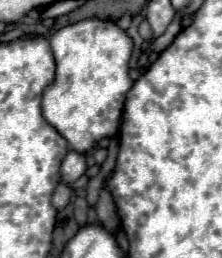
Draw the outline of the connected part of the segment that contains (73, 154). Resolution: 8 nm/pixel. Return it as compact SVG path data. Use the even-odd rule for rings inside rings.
M70 150L62 162L62 182L64 184L72 184L74 180L78 180L82 174L86 172L86 156L76 152L76 150Z

